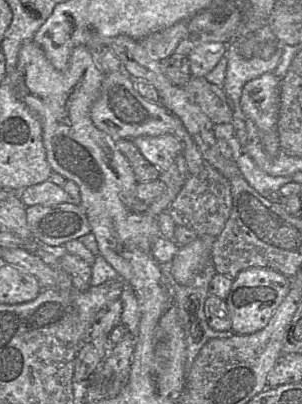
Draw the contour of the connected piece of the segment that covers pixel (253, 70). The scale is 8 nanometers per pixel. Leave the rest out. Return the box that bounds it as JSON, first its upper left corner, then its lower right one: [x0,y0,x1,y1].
[222,33,283,122]

